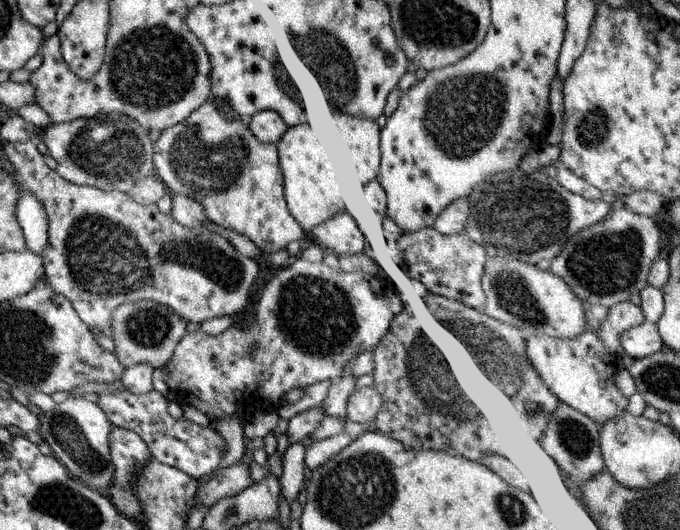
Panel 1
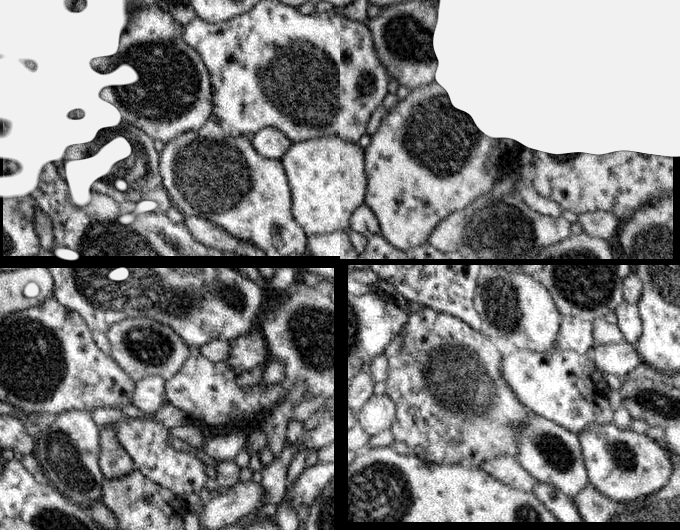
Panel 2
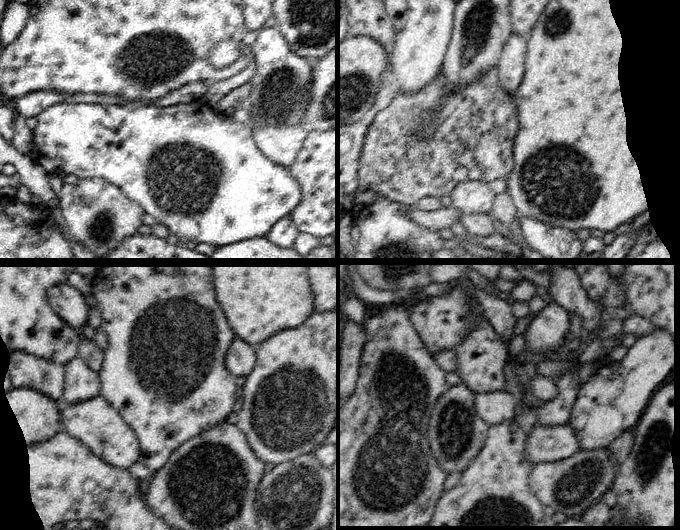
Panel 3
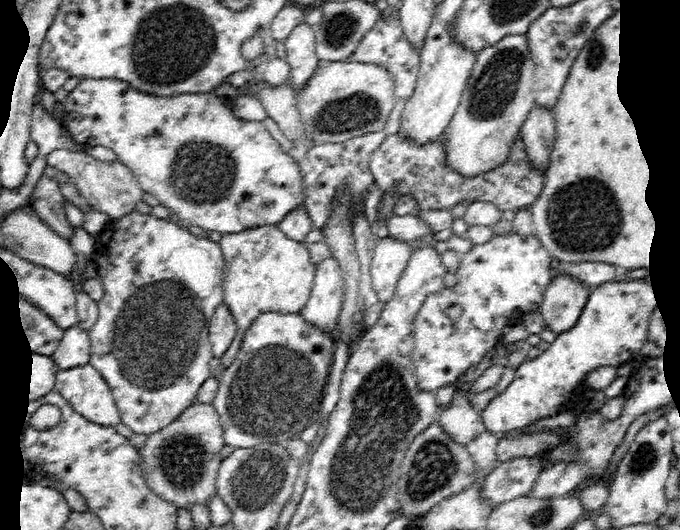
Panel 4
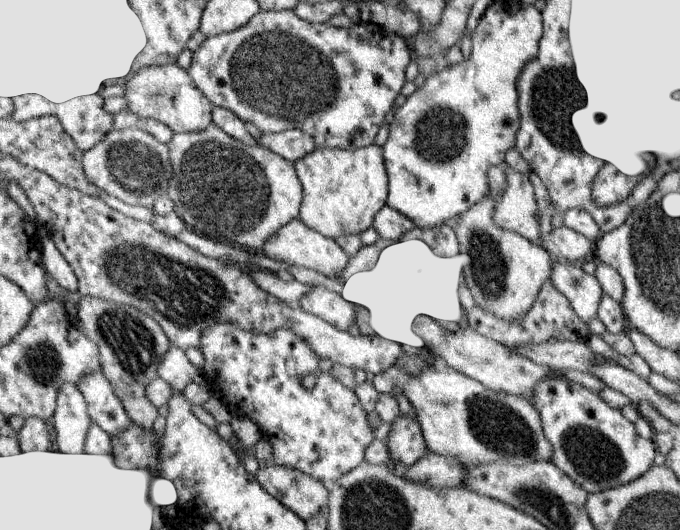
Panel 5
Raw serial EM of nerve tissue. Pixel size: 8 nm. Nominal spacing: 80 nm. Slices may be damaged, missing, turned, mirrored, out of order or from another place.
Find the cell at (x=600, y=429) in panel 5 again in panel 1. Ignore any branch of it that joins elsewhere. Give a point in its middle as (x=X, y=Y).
(x=640, y=452)

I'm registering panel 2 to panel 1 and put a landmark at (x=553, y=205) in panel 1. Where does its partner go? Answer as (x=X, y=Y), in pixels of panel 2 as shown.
(x=526, y=224)

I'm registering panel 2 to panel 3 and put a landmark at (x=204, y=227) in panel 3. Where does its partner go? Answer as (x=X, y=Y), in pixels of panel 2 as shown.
(x=389, y=142)

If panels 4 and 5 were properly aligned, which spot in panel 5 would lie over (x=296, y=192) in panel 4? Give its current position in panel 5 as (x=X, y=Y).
(x=416, y=226)

